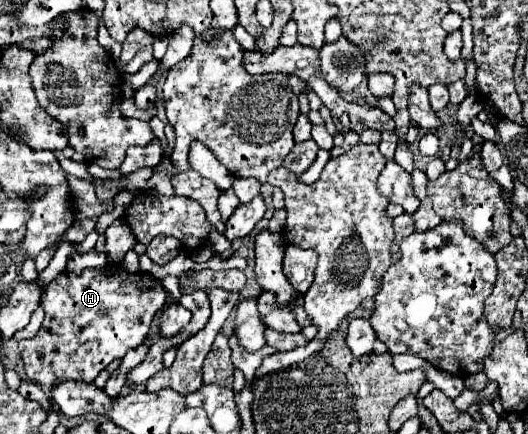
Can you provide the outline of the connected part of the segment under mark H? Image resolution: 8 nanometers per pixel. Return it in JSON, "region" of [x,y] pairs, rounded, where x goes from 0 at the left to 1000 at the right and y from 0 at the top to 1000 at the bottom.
{"region":[[[205,608],[197,618],[167,618],[152,631],[140,627],[110,631],[83,668],[83,682],[76,687],[76,705],[87,719],[76,765],[64,779],[42,783],[34,793],[53,871],[91,894],[117,885],[121,876],[178,880],[178,871],[208,834],[235,825],[235,816],[246,802],[258,802],[277,783],[288,733],[299,719],[307,719],[314,700],[318,700],[318,668],[307,659],[299,641],[273,627],[246,631],[227,608]]]}

